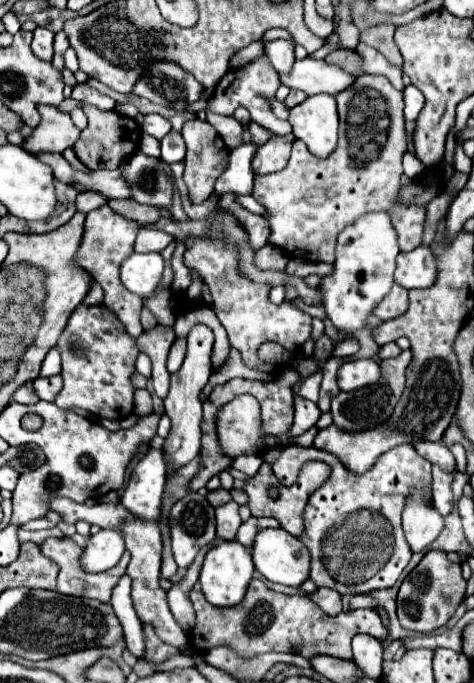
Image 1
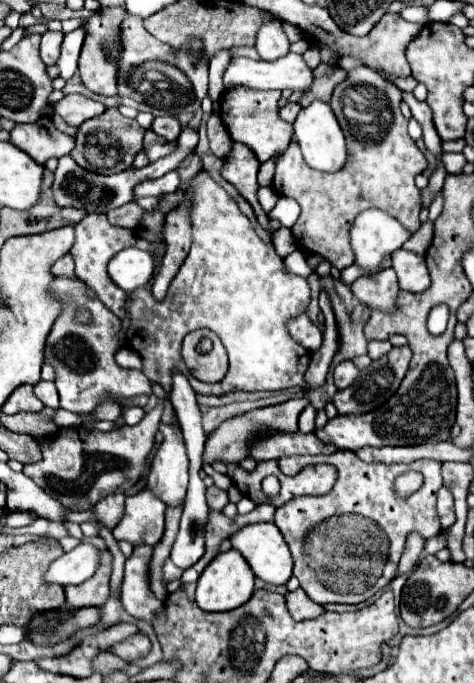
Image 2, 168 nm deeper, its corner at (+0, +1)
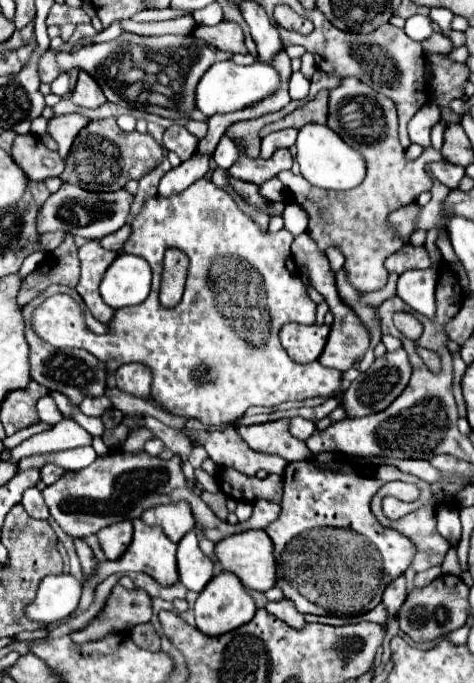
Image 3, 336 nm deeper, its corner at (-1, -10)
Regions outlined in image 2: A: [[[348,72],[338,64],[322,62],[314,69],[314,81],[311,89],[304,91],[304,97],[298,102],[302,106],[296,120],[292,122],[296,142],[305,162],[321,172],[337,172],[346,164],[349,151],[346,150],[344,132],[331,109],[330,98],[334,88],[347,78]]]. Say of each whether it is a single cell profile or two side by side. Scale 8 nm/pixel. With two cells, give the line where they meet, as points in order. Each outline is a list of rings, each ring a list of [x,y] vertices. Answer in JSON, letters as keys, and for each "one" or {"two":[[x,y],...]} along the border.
{"A":{"two":[[329,103],[314,99],[302,107]]}}

